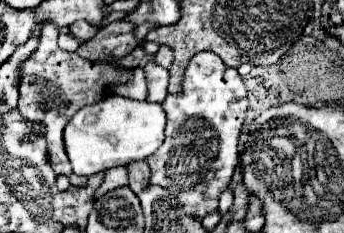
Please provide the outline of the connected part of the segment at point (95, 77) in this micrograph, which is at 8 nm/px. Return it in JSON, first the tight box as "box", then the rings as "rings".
{"box":[18,23,134,187],"rings":[[[48,23],[40,31],[38,39],[38,49],[20,65],[20,81],[18,81],[18,91],[20,91],[20,101],[18,101],[18,113],[28,119],[28,121],[42,121],[46,123],[46,143],[48,143],[48,165],[54,169],[56,175],[66,175],[70,177],[70,183],[76,187],[86,187],[86,179],[74,175],[70,161],[66,159],[64,151],[64,141],[62,141],[62,131],[66,123],[74,117],[74,113],[86,103],[96,103],[104,99],[106,95],[112,93],[112,89],[120,83],[126,83],[132,79],[134,69],[122,69],[122,67],[112,67],[104,63],[90,63],[82,59],[78,53],[68,53],[62,51],[56,45],[58,39],[58,29],[56,25]]]}

